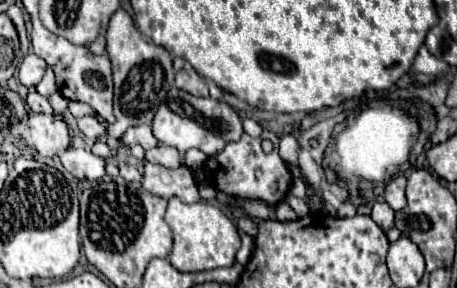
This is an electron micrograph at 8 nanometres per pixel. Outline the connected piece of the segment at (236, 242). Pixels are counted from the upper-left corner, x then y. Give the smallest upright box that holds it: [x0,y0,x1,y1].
[165,199,241,271]

